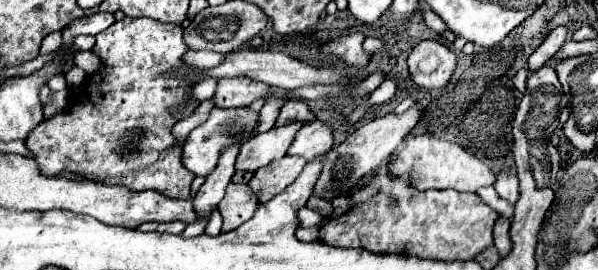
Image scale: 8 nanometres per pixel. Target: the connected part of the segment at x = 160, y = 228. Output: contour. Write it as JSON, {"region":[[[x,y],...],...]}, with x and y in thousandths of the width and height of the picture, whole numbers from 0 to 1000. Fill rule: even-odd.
{"region":[[[237,830],[231,852],[251,852],[251,859],[281,859],[281,867],[301,867],[311,837],[308,830]]]}

